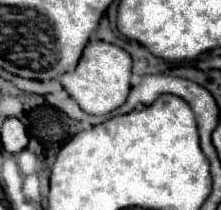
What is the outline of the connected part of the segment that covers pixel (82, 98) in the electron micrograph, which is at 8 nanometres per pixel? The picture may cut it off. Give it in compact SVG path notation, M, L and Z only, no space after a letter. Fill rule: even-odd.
M93 40L85 46L83 56L73 72L59 76L59 82L69 92L69 96L85 110L87 114L109 114L119 108L131 90L131 56L109 42Z

